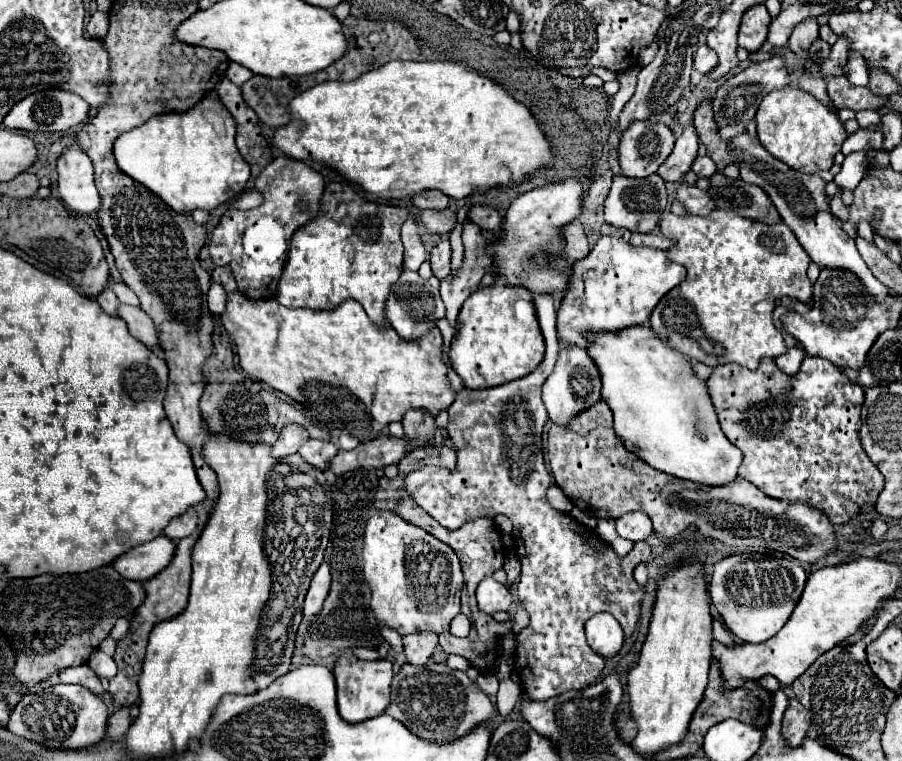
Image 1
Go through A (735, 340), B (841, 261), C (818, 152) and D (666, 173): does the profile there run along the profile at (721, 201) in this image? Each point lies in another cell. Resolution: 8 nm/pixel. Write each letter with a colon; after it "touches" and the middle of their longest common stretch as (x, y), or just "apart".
A: touches (748, 217)
B: touches (766, 193)
C: apart
D: apart

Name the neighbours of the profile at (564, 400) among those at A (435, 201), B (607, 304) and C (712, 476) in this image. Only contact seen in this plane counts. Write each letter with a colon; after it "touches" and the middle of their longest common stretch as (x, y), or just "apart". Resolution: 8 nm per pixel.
A: apart
B: touches (574, 344)
C: touches (598, 371)

